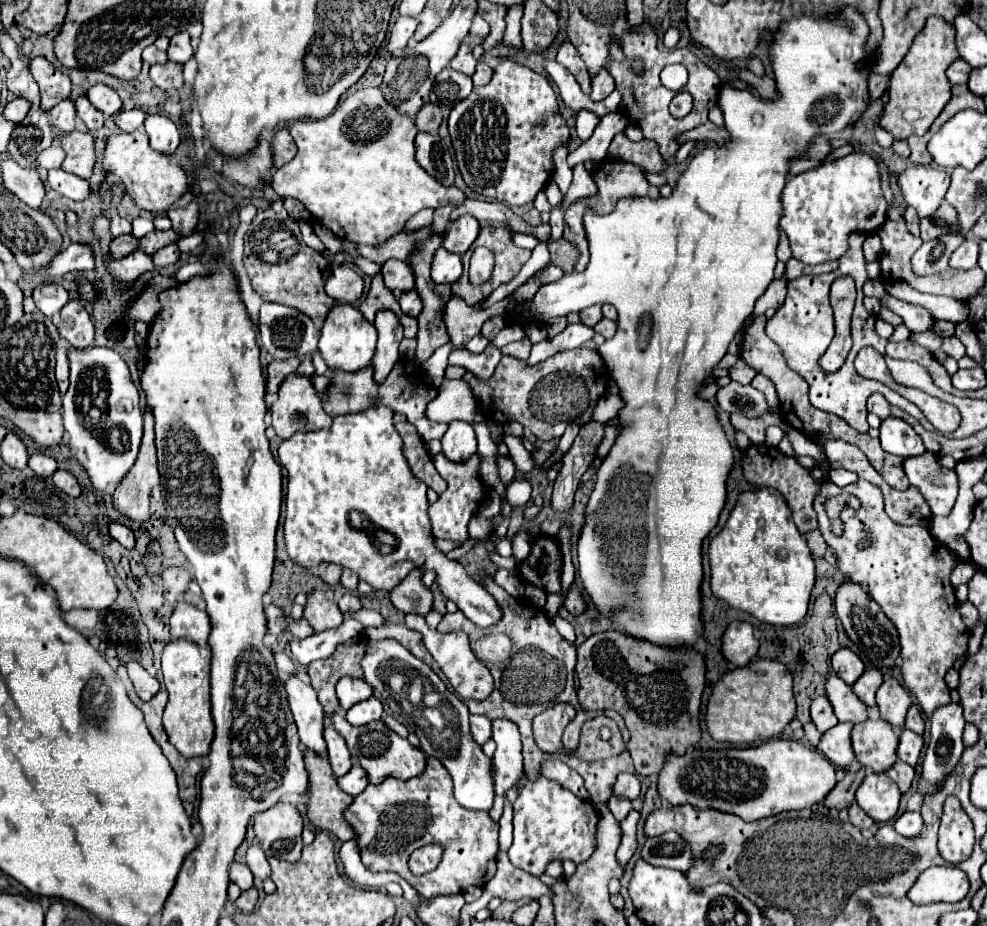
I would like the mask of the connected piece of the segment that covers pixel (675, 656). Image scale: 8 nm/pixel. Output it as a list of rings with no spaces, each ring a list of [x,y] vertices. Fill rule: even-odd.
[[[623,632],[593,634],[577,648],[577,676],[579,676],[579,704],[583,710],[617,710],[631,734],[627,750],[635,762],[635,772],[653,776],[663,768],[669,752],[685,754],[701,738],[699,706],[705,688],[705,656],[695,648],[661,648],[643,638],[627,636]]]

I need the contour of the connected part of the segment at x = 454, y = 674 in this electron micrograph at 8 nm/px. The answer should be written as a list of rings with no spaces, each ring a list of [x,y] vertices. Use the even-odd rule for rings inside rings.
[[[405,614],[405,624],[411,630],[417,630],[423,634],[423,642],[429,648],[431,656],[435,658],[435,662],[441,666],[441,670],[445,672],[445,676],[449,678],[451,686],[455,688],[455,692],[463,698],[473,698],[473,700],[483,700],[491,694],[493,690],[493,676],[489,674],[489,670],[485,668],[485,664],[481,660],[475,658],[475,654],[469,648],[469,638],[465,632],[449,632],[443,634],[439,630],[431,630],[427,626],[427,620],[423,614]]]

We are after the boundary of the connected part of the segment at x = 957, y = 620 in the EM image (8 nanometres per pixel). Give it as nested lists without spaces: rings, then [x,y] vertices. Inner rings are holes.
[[[859,480],[855,484],[845,486],[841,492],[851,492],[861,500],[861,508],[859,510],[843,510],[841,520],[845,522],[845,534],[841,538],[831,534],[831,522],[825,514],[825,500],[829,496],[837,496],[839,488],[833,482],[821,482],[819,494],[814,499],[814,510],[817,512],[817,520],[819,520],[819,530],[825,538],[825,542],[833,548],[835,556],[837,556],[837,568],[843,572],[843,576],[855,584],[861,584],[863,588],[867,588],[867,594],[877,600],[877,604],[883,608],[885,616],[895,624],[897,632],[899,632],[899,642],[901,642],[901,674],[903,674],[903,682],[909,688],[909,692],[917,698],[921,710],[925,712],[927,718],[931,718],[931,714],[935,712],[935,708],[949,704],[951,696],[949,696],[949,686],[945,684],[945,674],[947,670],[953,666],[955,658],[967,652],[967,640],[969,640],[969,628],[963,624],[961,616],[959,616],[959,602],[955,598],[955,588],[949,580],[953,566],[957,564],[957,556],[945,548],[945,544],[941,544],[939,540],[935,540],[927,528],[903,528],[895,522],[891,522],[891,518],[885,514],[883,510],[883,492],[867,482],[867,480]],[[869,540],[869,546],[863,546],[863,542]]]

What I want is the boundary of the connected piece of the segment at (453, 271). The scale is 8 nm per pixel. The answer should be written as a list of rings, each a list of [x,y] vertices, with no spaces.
[[[439,248],[435,252],[433,258],[433,266],[431,266],[431,278],[437,284],[453,284],[455,280],[459,280],[459,276],[463,274],[463,264],[461,264],[461,256],[447,252],[445,248]]]

